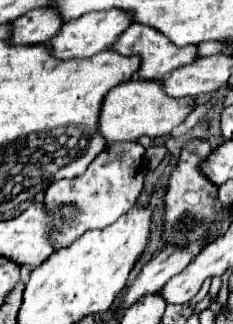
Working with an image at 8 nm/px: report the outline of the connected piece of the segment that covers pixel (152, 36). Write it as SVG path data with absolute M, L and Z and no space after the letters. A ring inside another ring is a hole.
M130 25L118 37L118 41L114 41L112 49L120 55L138 55L140 69L136 71L136 75L138 79L150 81L158 81L174 69L196 59L194 45L176 47L168 37L146 25Z

